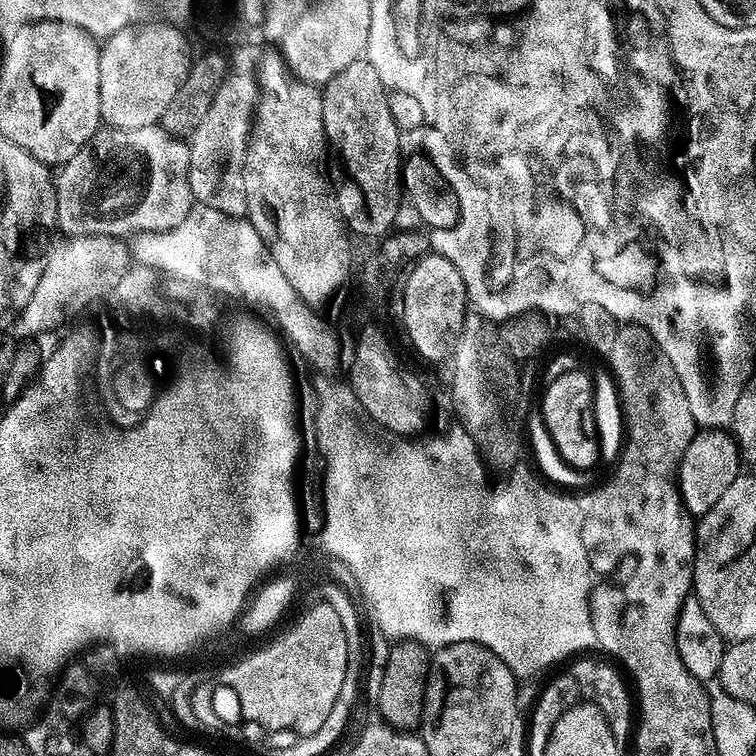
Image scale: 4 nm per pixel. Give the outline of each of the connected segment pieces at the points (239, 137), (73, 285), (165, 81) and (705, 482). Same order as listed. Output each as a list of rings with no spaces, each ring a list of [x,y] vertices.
[[[240,72],[237,76],[225,75],[223,82],[214,94],[214,102],[198,122],[198,130],[194,130],[187,141],[190,150],[190,190],[192,199],[197,205],[214,210],[222,210],[231,216],[244,216],[247,210],[244,193],[244,155],[248,152],[248,140],[252,132],[253,115],[257,104],[257,83],[255,75]]]
[[[69,235],[66,240],[60,240],[56,245],[51,245],[47,253],[44,273],[39,279],[39,285],[34,290],[34,297],[23,309],[20,319],[17,319],[14,325],[14,332],[20,338],[36,338],[38,334],[44,334],[60,325],[66,320],[74,317],[76,314],[84,311],[92,302],[111,295],[123,277],[123,271],[126,269],[128,262],[132,260],[132,253],[124,256],[125,250],[129,245],[119,236],[73,236]]]
[[[134,23],[99,45],[100,118],[113,128],[159,124],[162,110],[178,94],[190,67],[186,36],[168,24]]]
[[[706,428],[697,431],[696,436],[686,446],[686,454],[682,454],[678,469],[678,487],[680,498],[689,514],[694,518],[704,516],[722,498],[722,493],[728,489],[730,482],[742,474],[742,457],[740,447],[727,431],[719,428]]]

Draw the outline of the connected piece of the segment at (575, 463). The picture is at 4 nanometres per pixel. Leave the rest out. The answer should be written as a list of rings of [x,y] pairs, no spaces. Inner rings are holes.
[[[583,370],[559,375],[543,389],[544,401],[538,411],[544,415],[546,430],[558,446],[558,454],[571,466],[589,470],[600,460],[600,440],[596,437],[596,408],[592,405],[592,380]]]

